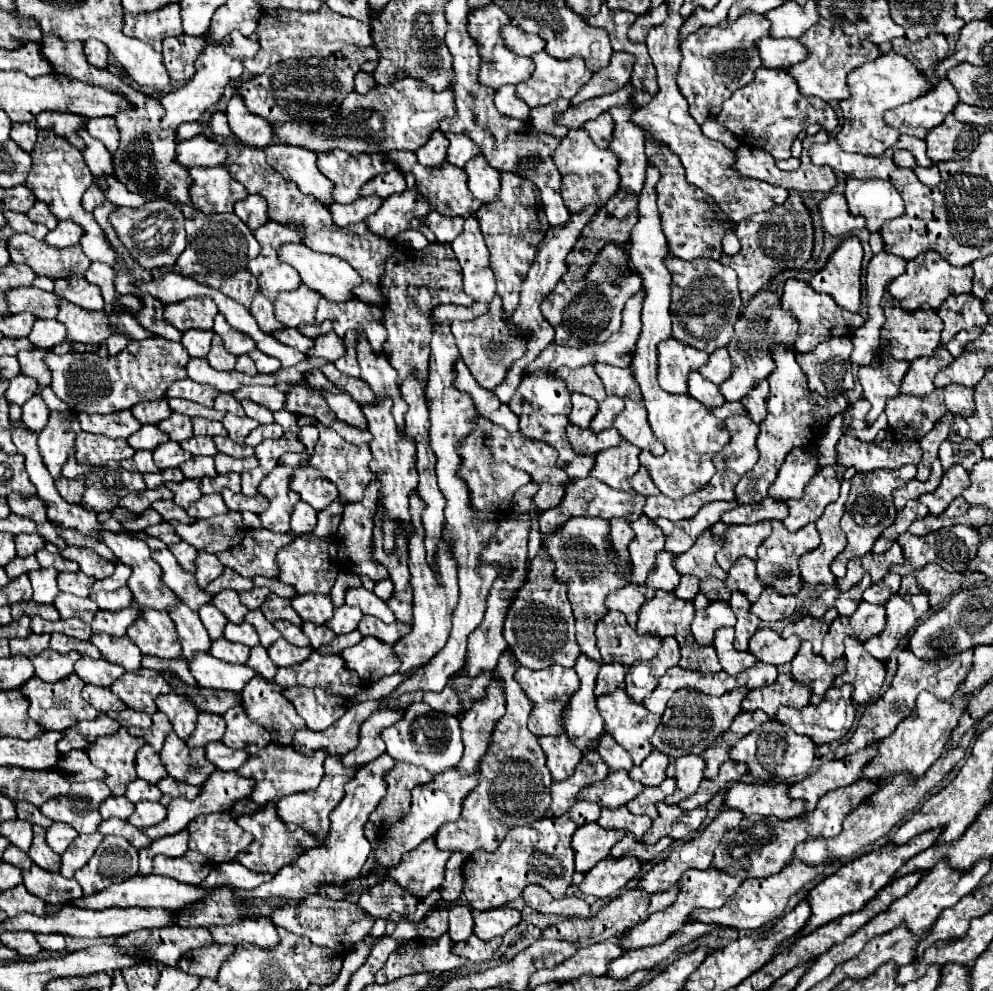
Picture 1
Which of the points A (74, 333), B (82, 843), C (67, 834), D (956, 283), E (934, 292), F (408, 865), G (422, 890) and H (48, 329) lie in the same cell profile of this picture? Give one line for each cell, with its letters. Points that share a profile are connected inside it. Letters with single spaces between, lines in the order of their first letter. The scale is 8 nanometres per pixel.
A
B
C
D E
F G
H

